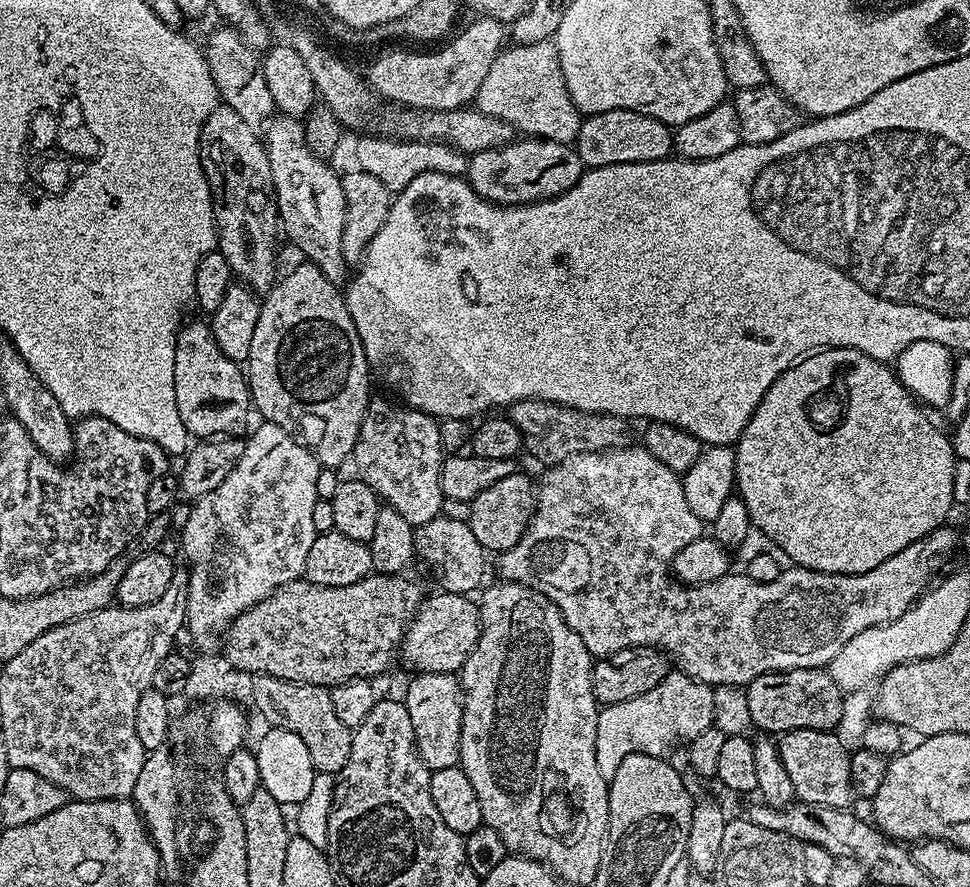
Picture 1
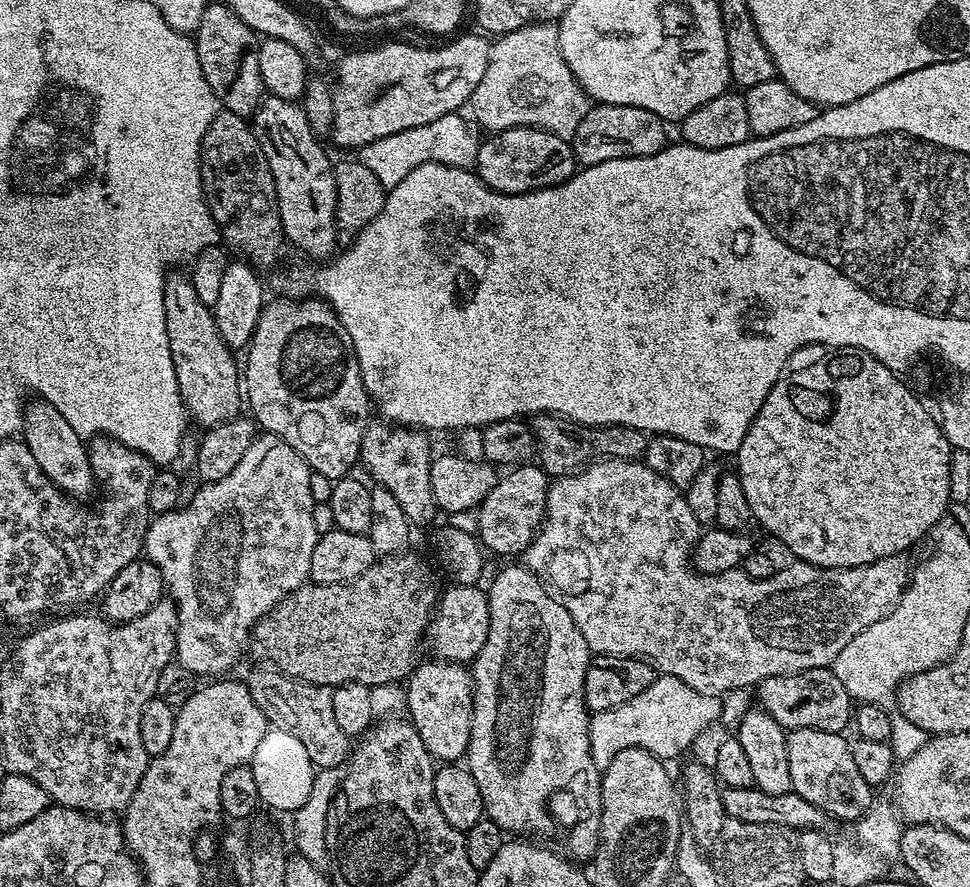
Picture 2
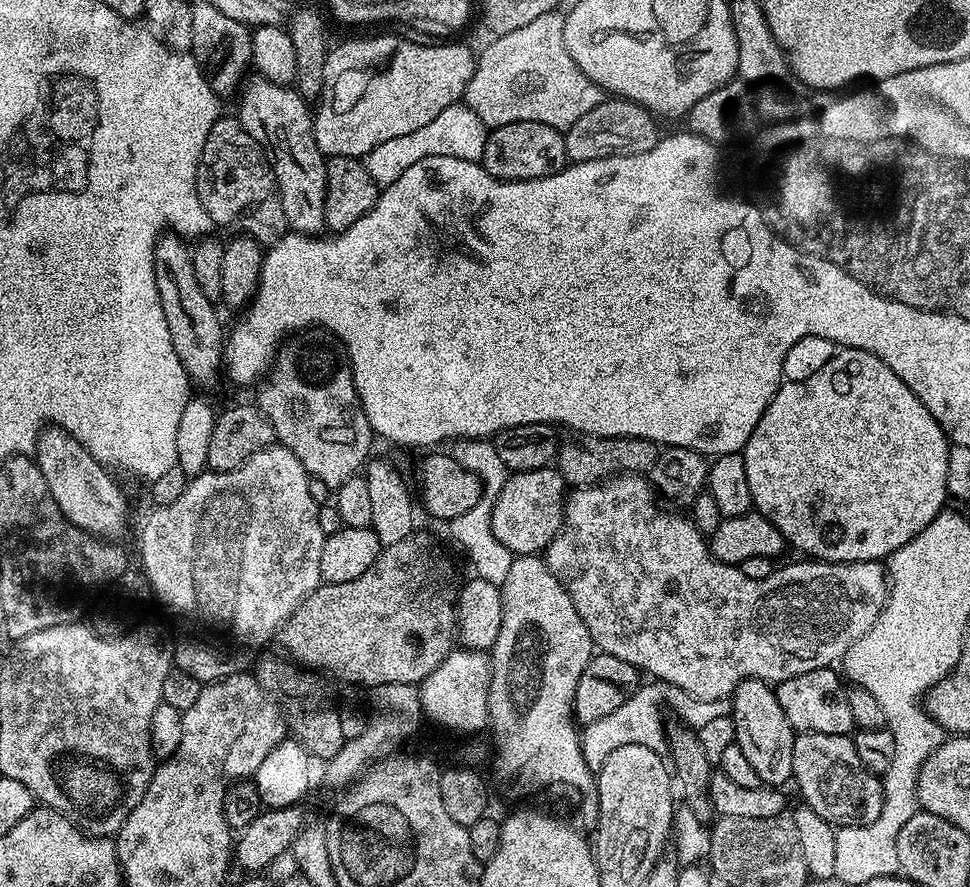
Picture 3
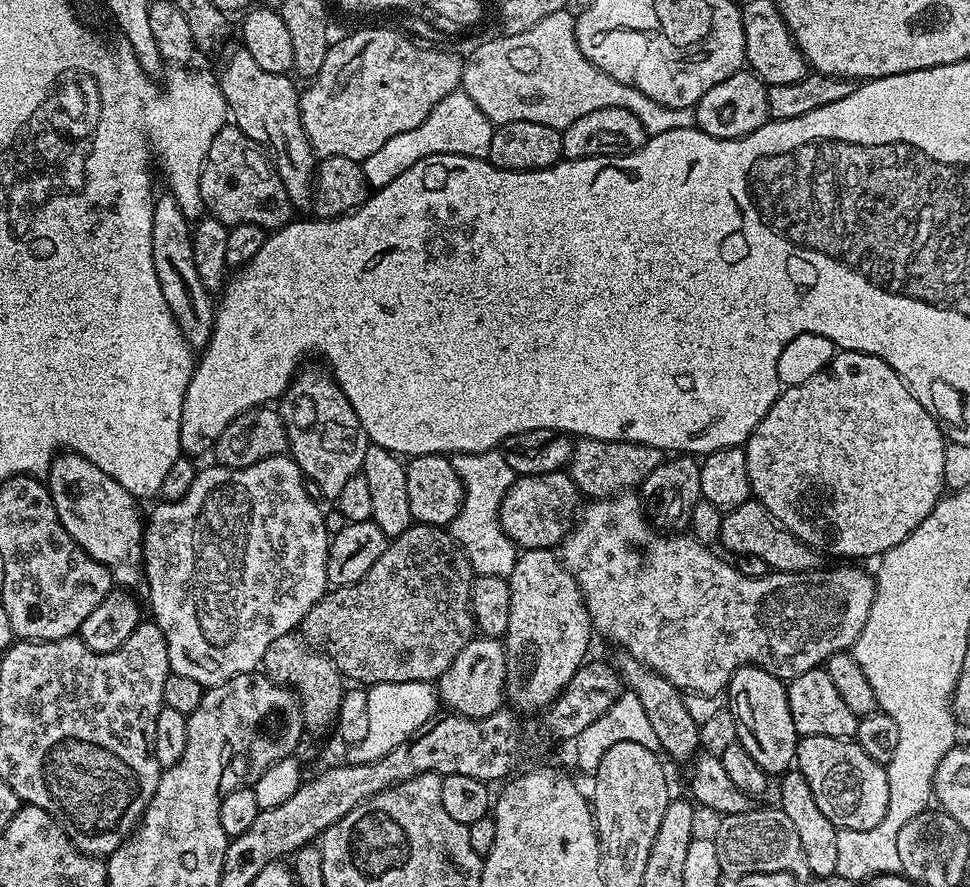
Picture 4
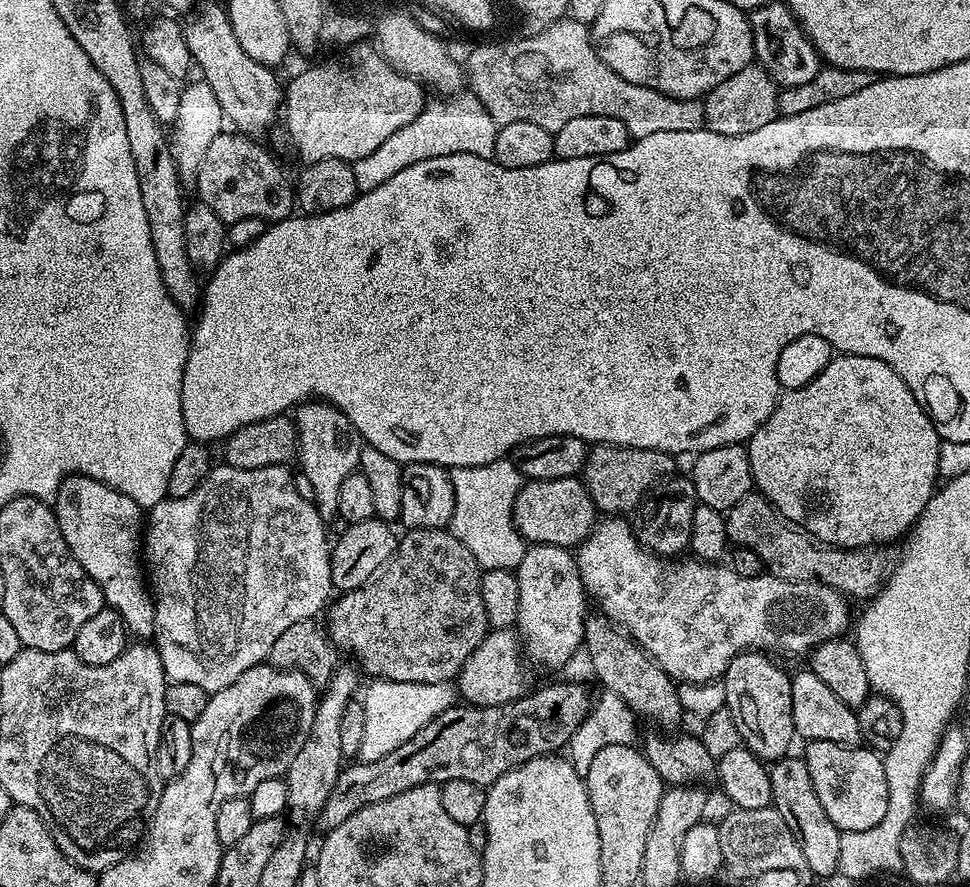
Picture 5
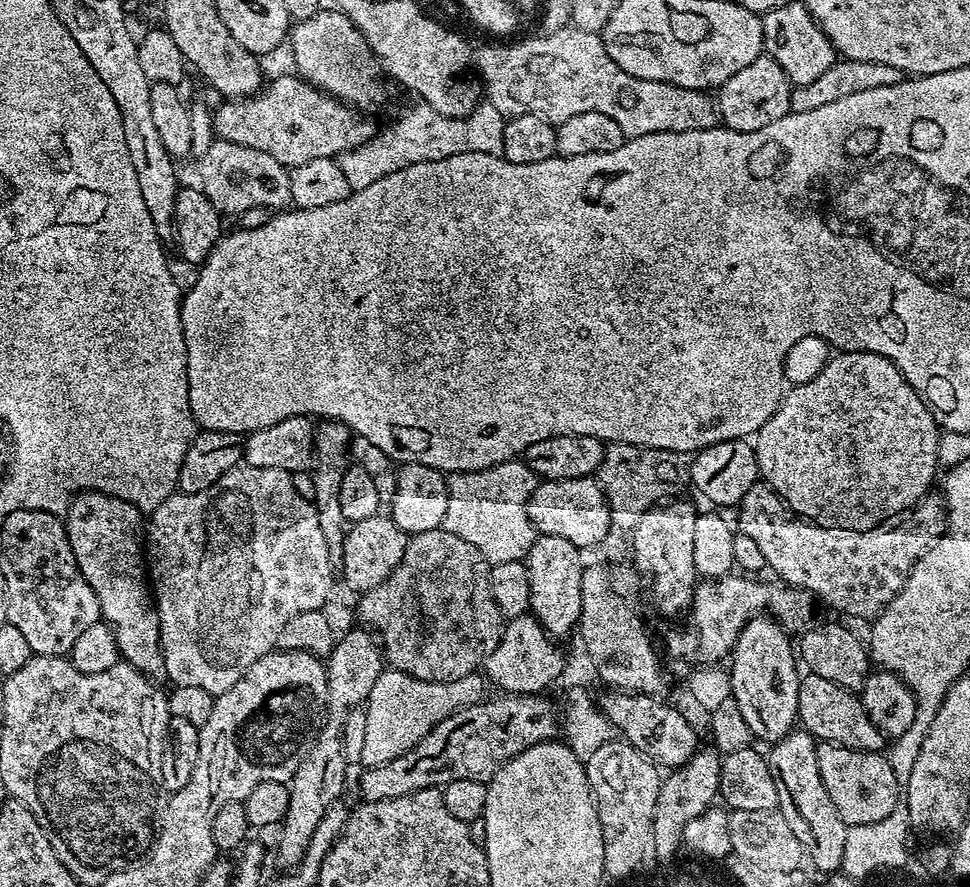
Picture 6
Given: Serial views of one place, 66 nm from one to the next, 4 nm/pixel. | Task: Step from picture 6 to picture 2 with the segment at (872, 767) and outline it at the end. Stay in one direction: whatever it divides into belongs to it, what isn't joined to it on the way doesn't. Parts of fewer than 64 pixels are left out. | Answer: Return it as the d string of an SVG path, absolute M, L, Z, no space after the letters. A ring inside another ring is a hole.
M813 728L791 729L786 735L786 758L790 762L793 792L827 812L833 821L855 822L873 807L874 790L858 774L858 766L854 766L852 745L844 738L838 732Z

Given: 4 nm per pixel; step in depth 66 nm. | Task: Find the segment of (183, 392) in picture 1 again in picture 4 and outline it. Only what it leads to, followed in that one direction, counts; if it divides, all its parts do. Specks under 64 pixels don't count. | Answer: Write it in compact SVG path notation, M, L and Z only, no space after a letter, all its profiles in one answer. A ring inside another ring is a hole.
M171 194L157 195L152 202L152 229L150 230L150 254L154 258L154 274L158 274L158 286L162 286L162 298L166 298L166 308L178 322L178 330L182 330L182 338L193 350L203 350L212 336L214 319L214 300L202 286L202 278L198 278L198 269L194 267L194 246L192 245L192 228L189 217L182 214L176 197Z

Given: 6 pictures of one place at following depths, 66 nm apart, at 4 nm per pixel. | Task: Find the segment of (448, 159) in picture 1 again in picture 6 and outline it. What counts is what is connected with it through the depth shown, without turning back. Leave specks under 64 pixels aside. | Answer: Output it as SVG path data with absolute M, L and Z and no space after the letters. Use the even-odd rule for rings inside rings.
M416 102L397 124L390 125L385 132L384 129L377 131L368 143L350 152L343 152L338 159L342 174L346 174L346 182L350 182L353 192L357 192L418 162L438 162L442 158L475 152L501 155L504 150L502 138L505 123L506 117L487 102L481 102L469 116L458 118L443 116L429 104Z

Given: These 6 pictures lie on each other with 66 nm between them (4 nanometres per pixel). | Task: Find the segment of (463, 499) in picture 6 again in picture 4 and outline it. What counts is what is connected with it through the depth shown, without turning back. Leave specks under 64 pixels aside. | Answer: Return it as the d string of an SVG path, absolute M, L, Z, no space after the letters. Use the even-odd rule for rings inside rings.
M503 451L455 453L451 457L458 478L464 483L464 501L458 514L452 519L450 531L460 549L468 556L468 561L476 576L507 577L514 570L518 555L516 543L502 530L500 507L506 490L515 482L517 474L510 470Z

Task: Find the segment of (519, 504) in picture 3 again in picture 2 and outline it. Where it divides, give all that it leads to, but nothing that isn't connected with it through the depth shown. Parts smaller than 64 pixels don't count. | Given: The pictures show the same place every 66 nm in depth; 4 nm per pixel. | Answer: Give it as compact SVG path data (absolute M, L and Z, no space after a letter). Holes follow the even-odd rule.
M529 462L513 467L497 479L494 490L486 494L475 513L476 531L481 545L496 556L519 557L540 531L546 514L550 477L539 463Z

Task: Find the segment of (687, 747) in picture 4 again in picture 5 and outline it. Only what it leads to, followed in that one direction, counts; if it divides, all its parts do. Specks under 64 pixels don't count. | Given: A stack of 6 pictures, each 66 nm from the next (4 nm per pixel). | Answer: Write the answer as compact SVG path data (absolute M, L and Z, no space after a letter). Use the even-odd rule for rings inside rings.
M603 614L589 615L584 622L584 642L582 645L583 651L588 651L588 656L592 659L592 672L598 679L604 683L603 687L609 692L618 694L632 707L632 711L637 717L648 720L653 720L653 725L659 726L664 730L676 730L680 724L680 719L686 716L686 704L682 699L682 692L678 689L677 681L672 677L667 676L662 669L656 665L652 657L648 653L642 651L636 645L635 640L624 631L623 628L611 623L607 616Z

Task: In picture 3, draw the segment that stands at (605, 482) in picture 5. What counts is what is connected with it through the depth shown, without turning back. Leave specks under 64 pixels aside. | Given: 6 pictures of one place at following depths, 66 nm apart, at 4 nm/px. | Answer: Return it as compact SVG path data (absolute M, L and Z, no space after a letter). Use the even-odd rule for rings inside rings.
M569 435L569 440L561 439L556 450L554 467L563 478L565 485L573 489L588 488L621 474L644 474L654 466L658 445L649 440L633 436L585 436Z

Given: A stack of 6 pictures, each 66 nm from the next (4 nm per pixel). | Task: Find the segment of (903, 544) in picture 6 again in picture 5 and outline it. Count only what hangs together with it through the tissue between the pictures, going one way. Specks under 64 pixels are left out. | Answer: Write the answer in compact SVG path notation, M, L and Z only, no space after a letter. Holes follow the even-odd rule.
M753 490L747 492L742 498L738 498L738 502L734 502L734 506L728 509L724 521L726 522L726 534L729 541L737 548L754 550L758 554L758 558L762 558L765 569L778 578L786 578L787 580L819 580L821 584L843 592L845 597L851 598L853 601L855 601L854 599L864 600L863 602L871 601L873 596L878 595L884 586L885 580L888 578L890 560L888 564L887 558L880 553L883 551L877 550L875 547L833 548L831 544L822 544L818 540L813 540L801 528L796 527L794 524L789 524L761 492Z

